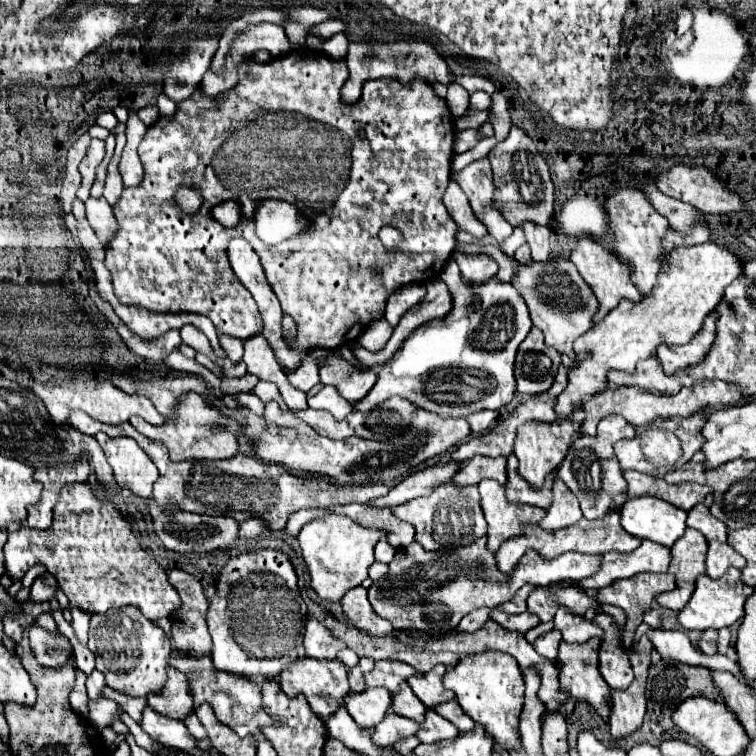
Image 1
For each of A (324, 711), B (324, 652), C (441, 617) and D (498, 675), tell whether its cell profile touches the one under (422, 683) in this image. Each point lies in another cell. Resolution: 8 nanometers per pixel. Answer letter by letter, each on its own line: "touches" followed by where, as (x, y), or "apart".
A: apart
B: apart
C: apart
D: touches (447, 687)

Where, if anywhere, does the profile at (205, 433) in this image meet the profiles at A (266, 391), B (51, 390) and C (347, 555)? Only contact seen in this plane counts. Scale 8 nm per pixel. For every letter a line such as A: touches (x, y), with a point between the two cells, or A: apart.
A: apart
B: touches (147, 421)
C: apart

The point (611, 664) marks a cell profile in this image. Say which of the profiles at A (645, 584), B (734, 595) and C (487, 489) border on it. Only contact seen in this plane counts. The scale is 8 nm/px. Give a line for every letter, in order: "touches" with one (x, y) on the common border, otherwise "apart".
A: touches (620, 641)
B: apart
C: apart

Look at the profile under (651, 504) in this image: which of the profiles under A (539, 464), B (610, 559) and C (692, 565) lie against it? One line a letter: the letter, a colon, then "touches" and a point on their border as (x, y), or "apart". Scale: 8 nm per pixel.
A: apart
B: touches (656, 544)
C: touches (678, 538)

